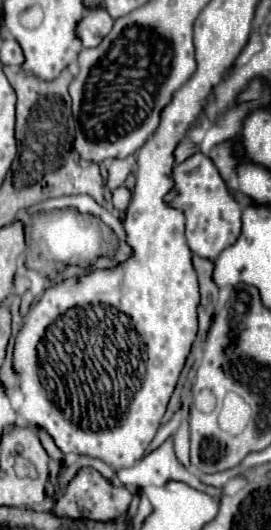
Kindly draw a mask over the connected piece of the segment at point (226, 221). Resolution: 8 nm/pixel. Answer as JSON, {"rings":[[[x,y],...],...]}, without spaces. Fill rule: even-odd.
{"rings":[[[196,154],[190,158],[190,164],[200,164],[196,170],[188,172],[188,160],[184,164],[178,164],[174,168],[174,190],[166,196],[166,200],[184,210],[186,214],[186,240],[192,252],[196,252],[202,258],[214,260],[226,246],[234,244],[236,238],[240,236],[240,216],[242,216],[242,206],[232,198],[228,192],[224,180],[220,178],[216,166],[208,156]]]}

